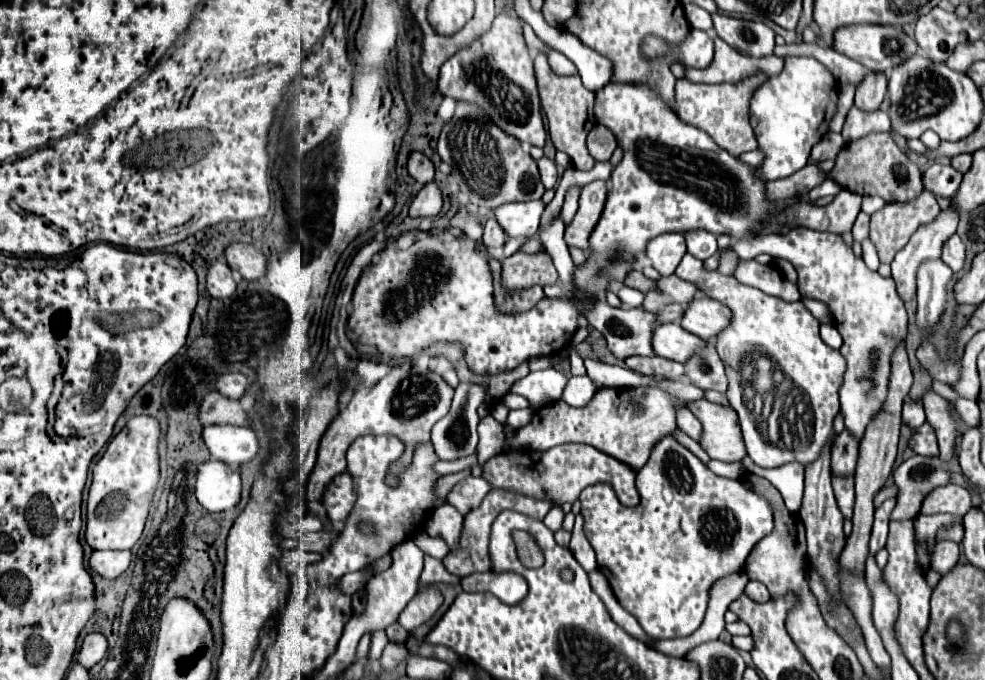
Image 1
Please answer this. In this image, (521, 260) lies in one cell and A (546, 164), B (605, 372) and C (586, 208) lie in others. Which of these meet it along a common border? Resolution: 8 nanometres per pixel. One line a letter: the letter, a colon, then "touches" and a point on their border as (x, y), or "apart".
A: apart
B: apart
C: apart

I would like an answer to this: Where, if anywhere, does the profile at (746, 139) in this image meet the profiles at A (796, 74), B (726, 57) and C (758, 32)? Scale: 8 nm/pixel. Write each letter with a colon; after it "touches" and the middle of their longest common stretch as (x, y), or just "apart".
A: touches (749, 112)
B: touches (724, 82)
C: apart

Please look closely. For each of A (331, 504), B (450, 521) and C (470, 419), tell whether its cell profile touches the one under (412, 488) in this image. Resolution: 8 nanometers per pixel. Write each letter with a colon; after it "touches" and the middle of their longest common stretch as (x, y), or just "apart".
A: touches (355, 496)
B: touches (431, 514)
C: touches (435, 450)

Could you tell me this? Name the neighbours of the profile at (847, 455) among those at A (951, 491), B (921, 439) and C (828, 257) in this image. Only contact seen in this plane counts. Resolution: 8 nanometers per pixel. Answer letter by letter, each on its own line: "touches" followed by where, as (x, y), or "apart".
A: apart
B: apart
C: touches (852, 434)

